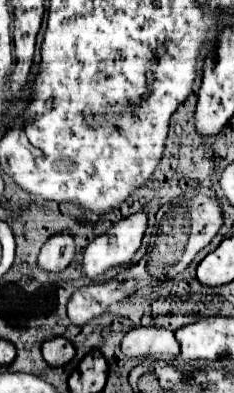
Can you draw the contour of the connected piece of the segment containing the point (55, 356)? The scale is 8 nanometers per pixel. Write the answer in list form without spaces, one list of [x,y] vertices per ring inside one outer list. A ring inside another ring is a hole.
[[[55,337],[55,339],[47,339],[41,347],[43,351],[43,359],[51,365],[51,367],[61,367],[65,363],[69,363],[75,355],[75,347],[69,339],[65,337]]]

